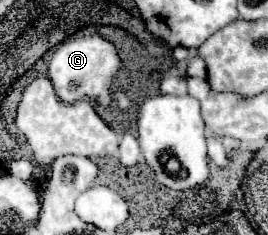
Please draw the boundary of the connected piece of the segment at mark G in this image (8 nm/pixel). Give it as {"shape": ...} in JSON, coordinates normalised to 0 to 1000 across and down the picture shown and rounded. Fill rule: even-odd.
{"shape":[[[366,145],[313,157],[254,157],[201,209],[201,234],[179,277],[179,328],[201,362],[209,404],[231,438],[284,438],[306,421],[358,430],[373,447],[410,447],[410,370],[425,353],[425,328],[448,294],[448,234],[418,174],[373,157]]]}

